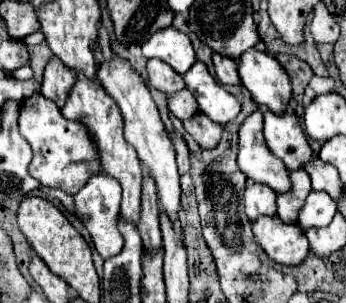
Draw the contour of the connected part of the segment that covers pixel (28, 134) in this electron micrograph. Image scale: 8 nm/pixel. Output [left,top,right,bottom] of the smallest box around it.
[18,95,100,193]

